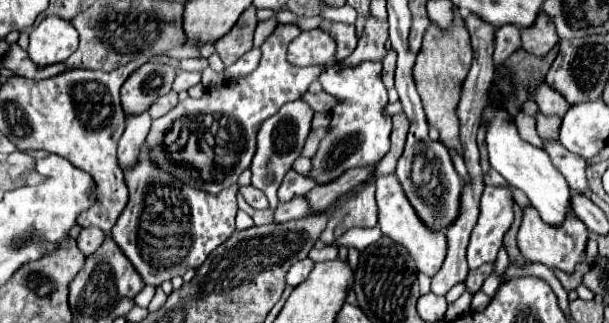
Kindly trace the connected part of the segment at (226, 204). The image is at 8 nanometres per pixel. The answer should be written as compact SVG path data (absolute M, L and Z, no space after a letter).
M141 150L135 168L125 170L125 182L129 188L129 204L113 226L111 238L131 260L145 284L159 286L173 276L183 276L189 268L199 268L199 264L235 232L237 184L225 188L219 196L195 190L159 170L149 160L147 150Z

